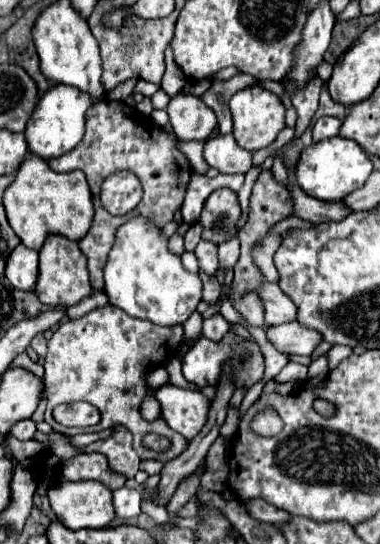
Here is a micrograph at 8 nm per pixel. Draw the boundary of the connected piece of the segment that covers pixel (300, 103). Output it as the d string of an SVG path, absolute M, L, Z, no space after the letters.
M316 76L306 88L302 88L300 92L296 92L292 96L292 106L296 108L298 112L298 120L296 120L296 134L294 134L294 140L298 140L304 130L310 126L310 120L318 108L318 96L320 96L320 90L322 90L322 82L320 78Z

